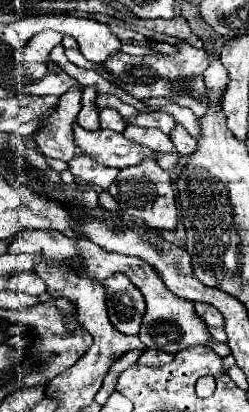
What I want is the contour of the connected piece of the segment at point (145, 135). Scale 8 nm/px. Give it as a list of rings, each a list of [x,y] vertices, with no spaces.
[[[126,127],[124,137],[148,147],[150,151],[160,151],[160,153],[170,153],[170,149],[174,149],[172,141],[168,135],[164,135],[160,129],[144,129],[144,127]]]

